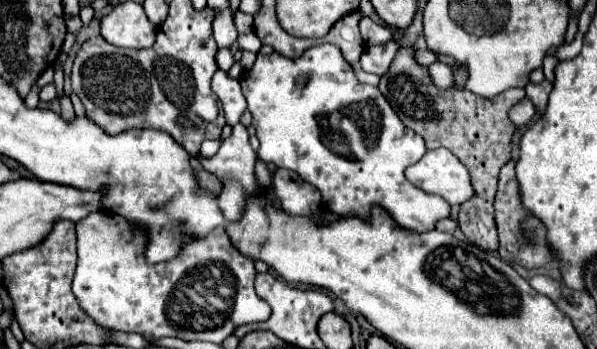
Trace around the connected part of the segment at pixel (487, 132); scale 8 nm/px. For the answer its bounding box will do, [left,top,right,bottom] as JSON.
[380,49,526,251]

